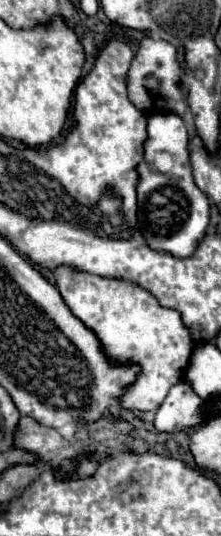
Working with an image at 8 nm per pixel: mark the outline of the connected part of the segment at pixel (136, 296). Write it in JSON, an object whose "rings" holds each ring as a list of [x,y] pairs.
{"rings":[[[57,266],[53,276],[55,276],[55,286],[61,292],[69,310],[87,328],[91,328],[99,336],[107,356],[115,362],[139,362],[141,364],[143,370],[139,374],[139,380],[129,388],[129,392],[125,396],[119,398],[119,406],[127,408],[127,410],[151,410],[151,412],[155,412],[161,406],[161,402],[165,400],[167,392],[177,382],[181,382],[185,378],[185,370],[189,366],[189,356],[193,350],[193,338],[191,338],[189,328],[183,324],[181,314],[173,308],[161,306],[149,290],[141,288],[135,282],[123,280],[123,278],[103,278],[103,276],[95,276],[89,272],[81,272],[73,266]]]}

